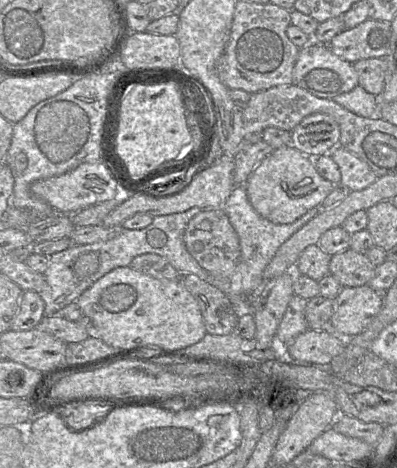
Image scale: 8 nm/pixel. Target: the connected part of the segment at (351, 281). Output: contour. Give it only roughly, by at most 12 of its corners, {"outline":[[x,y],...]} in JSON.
{"outline":[[351,248],[331,256],[329,273],[343,287],[367,285],[376,266]]}

